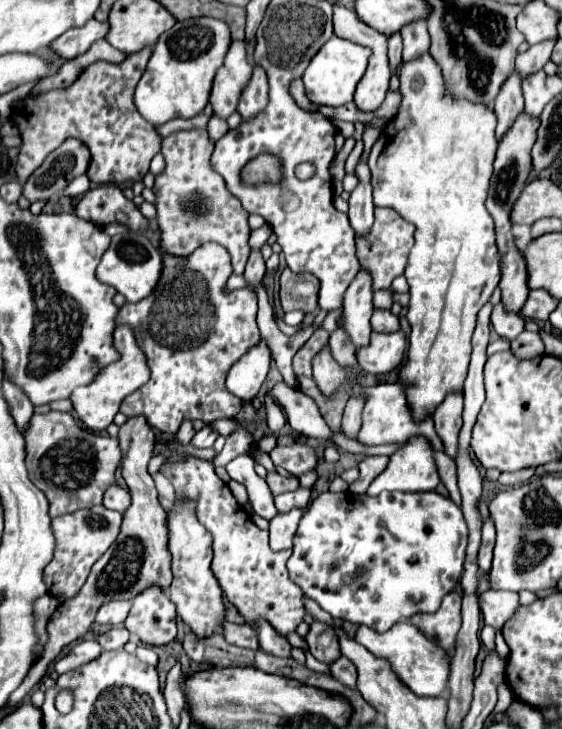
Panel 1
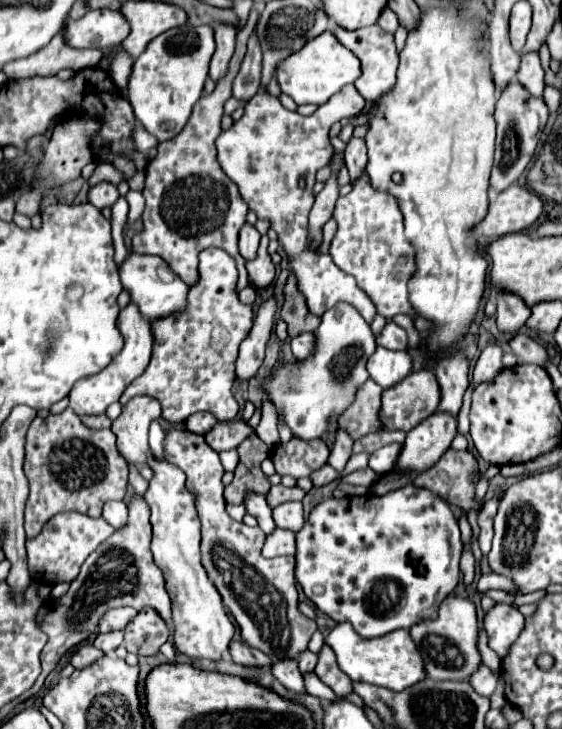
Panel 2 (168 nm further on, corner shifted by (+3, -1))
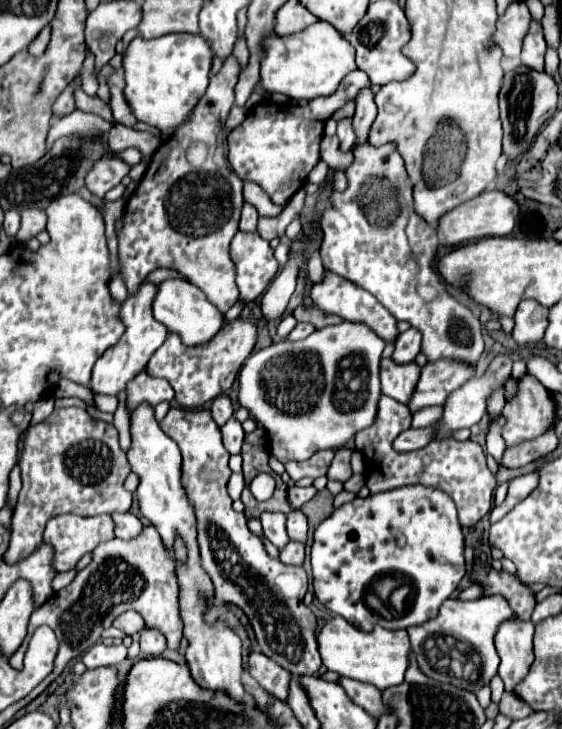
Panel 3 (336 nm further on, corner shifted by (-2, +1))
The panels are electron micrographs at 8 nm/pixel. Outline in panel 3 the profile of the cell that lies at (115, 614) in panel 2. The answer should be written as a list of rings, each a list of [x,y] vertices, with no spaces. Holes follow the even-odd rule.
[[[125,611],[125,613],[121,613],[121,615],[113,621],[113,627],[121,629],[125,635],[133,635],[133,633],[137,633],[139,629],[145,627],[145,621],[143,621],[143,617],[139,617],[139,613],[135,613],[135,611]]]

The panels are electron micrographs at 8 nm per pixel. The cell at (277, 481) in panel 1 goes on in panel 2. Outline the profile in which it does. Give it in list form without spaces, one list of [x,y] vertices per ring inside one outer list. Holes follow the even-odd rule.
[[[274,485],[268,493],[268,505],[274,509],[286,501],[302,501],[306,495],[306,491],[302,491],[300,487],[284,487],[284,485]]]

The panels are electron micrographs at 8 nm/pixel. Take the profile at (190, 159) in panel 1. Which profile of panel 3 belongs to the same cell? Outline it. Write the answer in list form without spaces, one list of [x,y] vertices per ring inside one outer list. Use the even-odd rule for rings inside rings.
[[[233,55],[227,57],[221,71],[211,77],[205,95],[201,97],[199,105],[195,107],[195,113],[191,115],[191,121],[187,121],[187,125],[183,125],[183,129],[179,129],[179,133],[175,133],[171,141],[163,141],[163,145],[155,151],[137,191],[133,193],[133,197],[129,197],[125,205],[123,229],[119,231],[119,263],[129,295],[137,293],[139,283],[147,277],[149,271],[157,267],[167,267],[179,271],[187,277],[187,281],[197,285],[221,313],[227,313],[239,299],[239,289],[235,283],[237,273],[235,263],[229,255],[229,245],[235,233],[239,231],[239,219],[245,199],[243,181],[235,177],[235,171],[231,169],[227,159],[229,129],[225,125],[229,109],[235,103],[233,89],[237,85],[239,73],[239,61]]]

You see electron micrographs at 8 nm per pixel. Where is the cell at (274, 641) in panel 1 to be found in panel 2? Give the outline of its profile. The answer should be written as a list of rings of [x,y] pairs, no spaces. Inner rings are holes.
[[[284,659],[284,661],[276,661],[272,665],[272,675],[288,689],[294,693],[306,693],[304,687],[304,677],[298,669],[298,661],[294,659]]]

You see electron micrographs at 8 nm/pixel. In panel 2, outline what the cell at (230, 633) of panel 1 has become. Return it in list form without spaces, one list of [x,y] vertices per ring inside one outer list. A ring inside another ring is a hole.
[[[232,641],[230,643],[230,657],[234,663],[246,665],[246,667],[270,667],[272,659],[264,655],[258,649],[252,649],[244,641]]]

